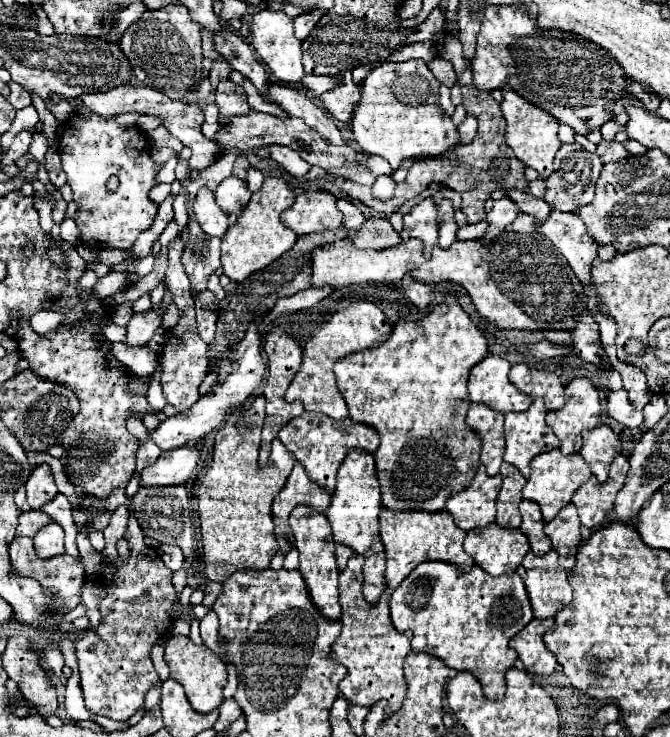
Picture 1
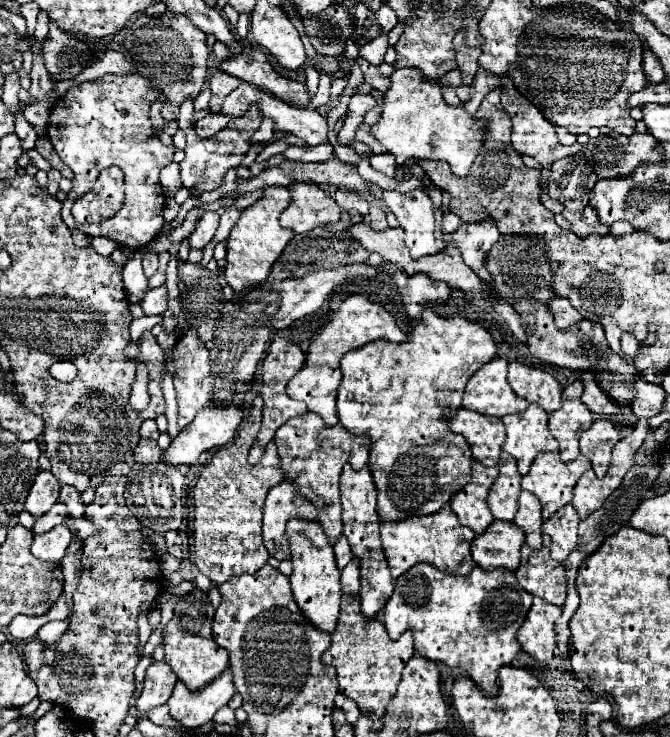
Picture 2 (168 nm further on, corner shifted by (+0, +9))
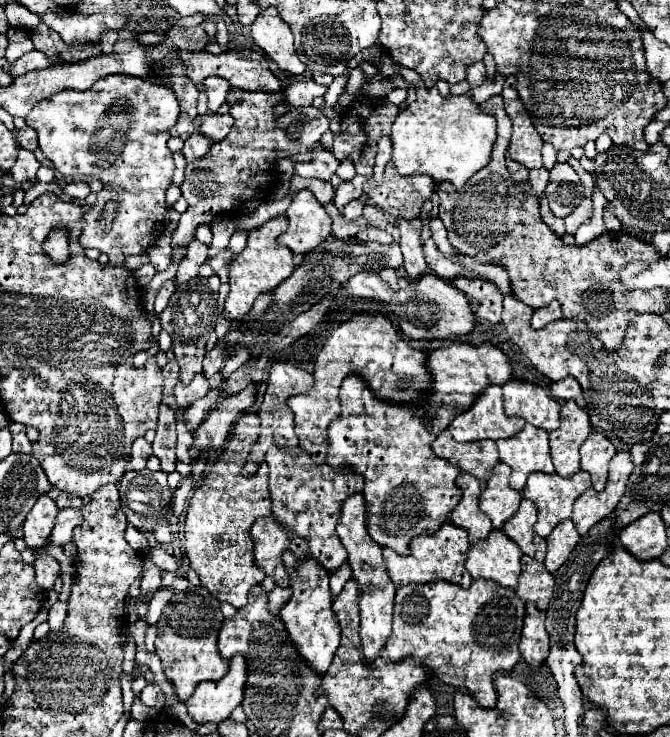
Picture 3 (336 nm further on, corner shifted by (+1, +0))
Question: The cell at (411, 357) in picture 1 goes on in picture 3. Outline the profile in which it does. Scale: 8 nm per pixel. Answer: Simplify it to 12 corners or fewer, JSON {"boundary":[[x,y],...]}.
{"boundary":[[491,343],[427,355],[417,405],[343,379],[327,463],[365,477],[367,529],[399,555],[461,501],[431,443],[511,365]]}

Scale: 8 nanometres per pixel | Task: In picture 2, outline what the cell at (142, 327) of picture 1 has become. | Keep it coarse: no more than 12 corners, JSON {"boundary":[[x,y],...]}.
{"boundary":[[166,284],[148,290],[140,306],[146,316],[168,308]]}

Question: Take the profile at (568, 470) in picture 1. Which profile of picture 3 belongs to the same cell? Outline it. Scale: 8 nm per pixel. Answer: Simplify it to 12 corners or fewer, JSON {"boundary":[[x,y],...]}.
{"boundary":[[587,471],[571,477],[531,473],[523,497],[537,505],[535,533],[547,537],[571,519],[589,487]]}

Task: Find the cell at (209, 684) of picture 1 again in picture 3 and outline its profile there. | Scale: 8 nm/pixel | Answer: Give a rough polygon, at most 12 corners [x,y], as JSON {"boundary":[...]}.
{"boundary":[[205,587],[177,593],[155,649],[179,701],[217,681],[225,617]]}

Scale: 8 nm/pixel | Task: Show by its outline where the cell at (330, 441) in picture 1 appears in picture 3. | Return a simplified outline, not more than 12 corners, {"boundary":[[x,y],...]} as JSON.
{"boundary":[[271,447],[273,515],[335,571],[347,561],[335,525],[363,489],[347,465]]}

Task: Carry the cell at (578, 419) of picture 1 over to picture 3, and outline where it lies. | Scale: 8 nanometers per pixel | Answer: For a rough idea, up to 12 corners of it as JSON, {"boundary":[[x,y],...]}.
{"boundary":[[561,407],[561,427],[549,433],[555,471],[577,473],[579,447],[591,433],[585,409]]}

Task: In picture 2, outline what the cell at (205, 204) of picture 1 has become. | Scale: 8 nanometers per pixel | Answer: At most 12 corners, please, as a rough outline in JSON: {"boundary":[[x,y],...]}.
{"boundary":[[204,212],[188,238],[190,248],[202,250],[218,228],[216,212]]}

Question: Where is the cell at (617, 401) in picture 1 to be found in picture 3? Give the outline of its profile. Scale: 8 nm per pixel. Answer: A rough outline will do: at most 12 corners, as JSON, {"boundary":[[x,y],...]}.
{"boundary":[[567,377],[551,383],[557,399],[575,399],[581,409],[587,407],[577,379]]}

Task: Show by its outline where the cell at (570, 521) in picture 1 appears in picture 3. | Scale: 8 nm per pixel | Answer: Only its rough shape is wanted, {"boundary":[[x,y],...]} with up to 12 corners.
{"boundary":[[573,521],[559,523],[547,537],[545,567],[555,573],[575,549]]}

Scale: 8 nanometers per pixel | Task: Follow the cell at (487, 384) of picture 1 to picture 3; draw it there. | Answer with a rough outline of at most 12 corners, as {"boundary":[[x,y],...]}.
{"boundary":[[487,385],[449,431],[455,441],[503,439],[523,429]]}

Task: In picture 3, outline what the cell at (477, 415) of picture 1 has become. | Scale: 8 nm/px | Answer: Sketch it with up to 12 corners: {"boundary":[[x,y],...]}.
{"boundary":[[447,429],[433,441],[437,457],[489,479],[499,461],[495,441],[457,443]]}

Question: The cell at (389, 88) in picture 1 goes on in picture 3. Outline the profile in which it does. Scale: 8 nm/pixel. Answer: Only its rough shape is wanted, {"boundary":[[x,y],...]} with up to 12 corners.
{"boundary":[[437,87],[391,127],[399,175],[461,189],[485,167],[495,117]]}

